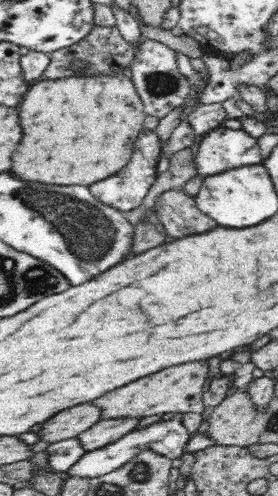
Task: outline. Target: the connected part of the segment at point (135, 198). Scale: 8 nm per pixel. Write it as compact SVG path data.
M143 129L138 135L134 143L134 154L128 161L128 166L124 166L124 170L120 170L100 182L95 182L89 186L90 192L97 198L98 201L103 202L108 206L113 206L122 212L130 212L138 208L142 204L144 197L148 194L150 187L156 180L156 166L162 157L163 153L162 142L154 131Z

